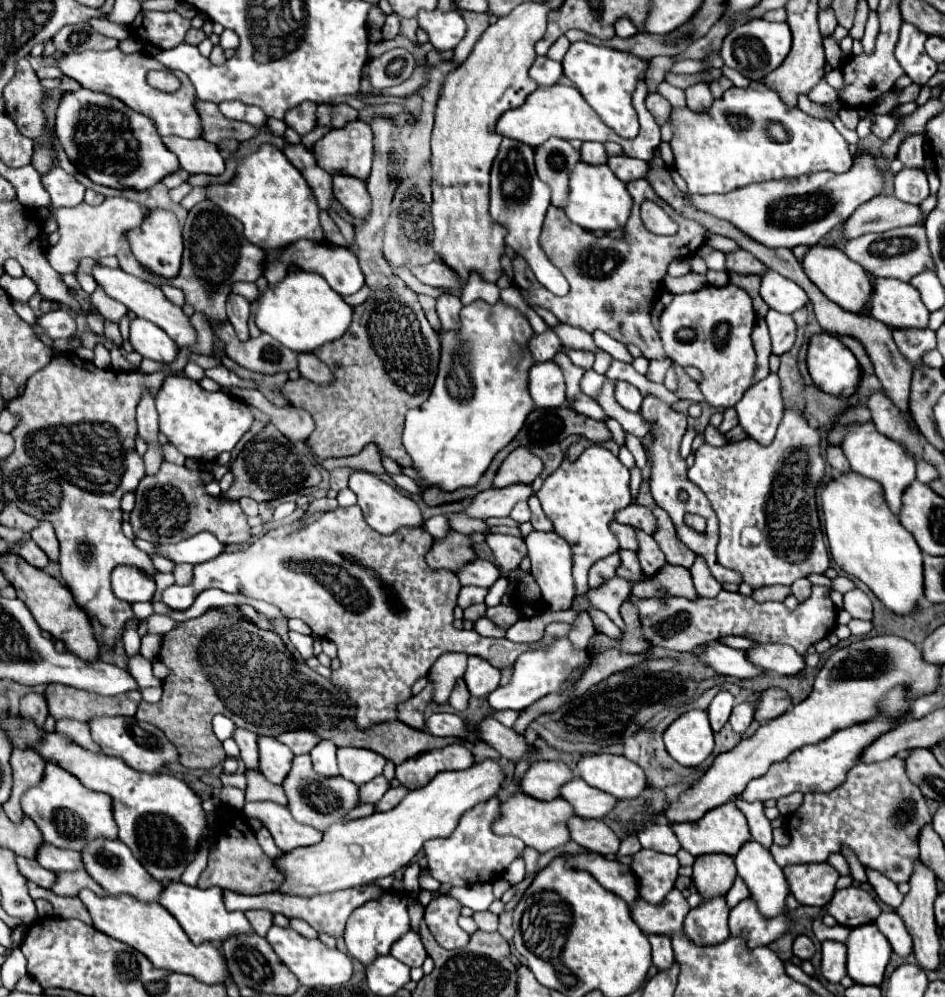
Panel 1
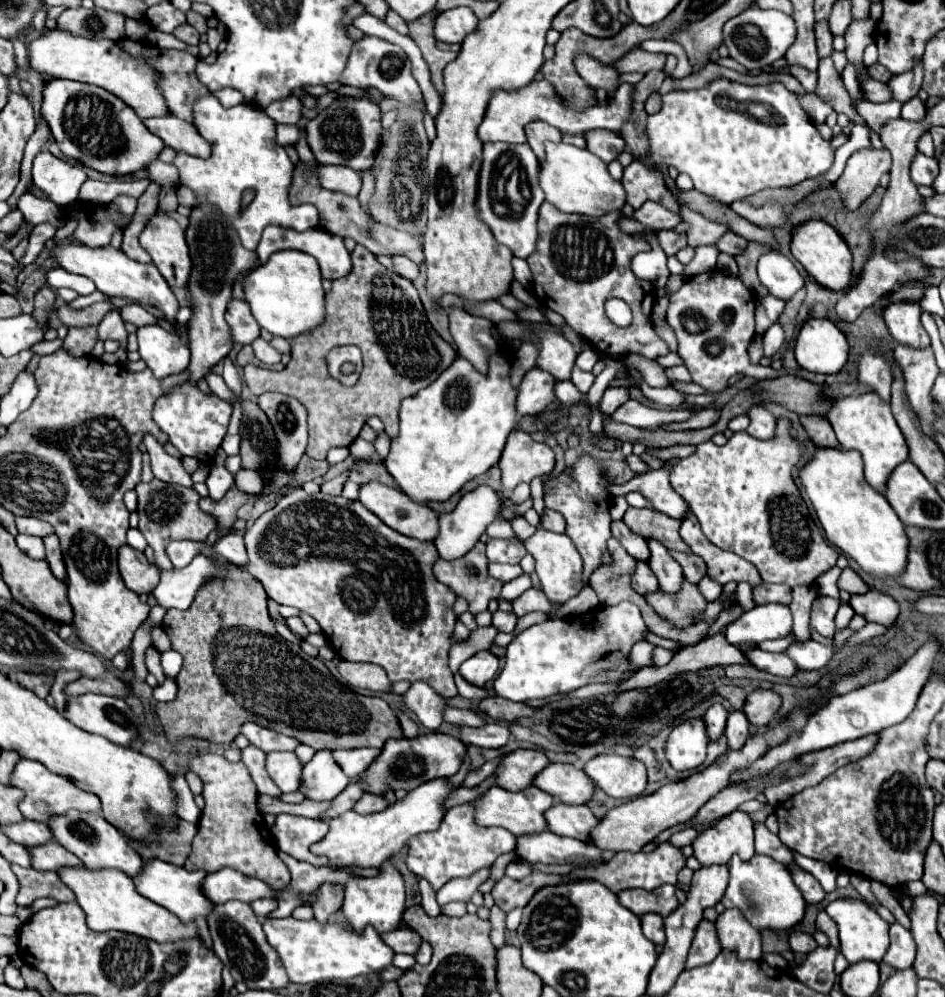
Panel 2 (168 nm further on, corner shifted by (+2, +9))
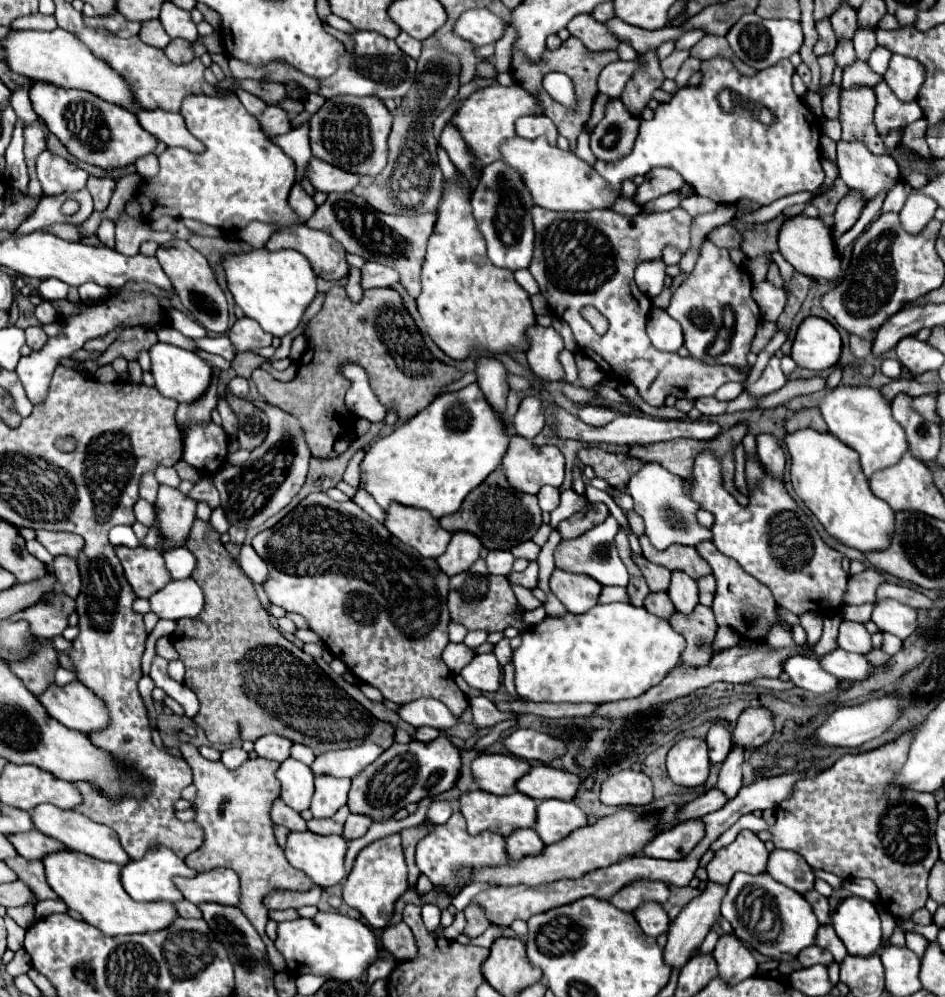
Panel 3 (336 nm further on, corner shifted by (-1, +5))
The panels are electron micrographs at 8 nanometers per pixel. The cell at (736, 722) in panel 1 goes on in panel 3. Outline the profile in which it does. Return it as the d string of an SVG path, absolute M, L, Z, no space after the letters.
M734 747L718 773L716 787L722 789L728 801L732 801L742 787L742 763L744 763L744 751L740 747Z

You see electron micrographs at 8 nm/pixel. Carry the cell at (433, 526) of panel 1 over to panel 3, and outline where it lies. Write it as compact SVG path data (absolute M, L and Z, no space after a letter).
M454 533L448 549L436 559L436 563L448 577L454 577L464 569L470 569L470 565L480 557L480 551L482 545L478 537L472 537L470 533Z

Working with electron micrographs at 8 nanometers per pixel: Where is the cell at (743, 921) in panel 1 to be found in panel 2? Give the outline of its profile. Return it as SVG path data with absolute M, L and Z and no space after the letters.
M725 909L717 917L717 933L721 947L737 951L739 959L761 957L761 931L749 927L739 909Z

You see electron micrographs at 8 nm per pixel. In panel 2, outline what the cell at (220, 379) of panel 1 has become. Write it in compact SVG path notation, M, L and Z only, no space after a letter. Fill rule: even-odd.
M357 245L351 253L353 269L347 277L333 281L333 289L327 293L327 317L321 327L317 327L311 333L303 333L301 337L295 337L295 349L291 355L289 365L283 371L271 371L255 365L245 367L247 385L255 395L267 393L267 391L279 391L285 395L295 397L305 405L309 411L309 445L307 455L313 459L325 459L329 449L333 447L349 447L365 425L369 417L379 417L385 423L385 433L393 439L399 433L399 405L405 397L415 395L423 387L431 385L455 359L457 351L451 349L451 345L439 337L439 333L433 329L433 325L427 319L427 313L421 305L419 293L413 287L409 279L399 277L397 273L385 269L377 257L363 245ZM337 345L357 345L363 353L363 371L355 385L347 387L341 381L333 379L327 369L327 353Z

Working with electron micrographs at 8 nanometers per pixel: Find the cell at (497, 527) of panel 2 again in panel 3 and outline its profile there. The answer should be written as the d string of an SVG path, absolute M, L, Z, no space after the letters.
M526 541L526 543L522 543L522 545L518 545L518 547L512 549L514 557L524 557L528 561L536 561L538 553L540 553L540 547L534 541Z

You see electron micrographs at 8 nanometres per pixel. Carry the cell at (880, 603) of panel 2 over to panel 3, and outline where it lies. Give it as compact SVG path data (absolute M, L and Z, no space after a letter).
M892 599L878 601L872 613L872 621L884 631L892 633L900 639L906 639L916 629L916 609L910 605L902 605Z

